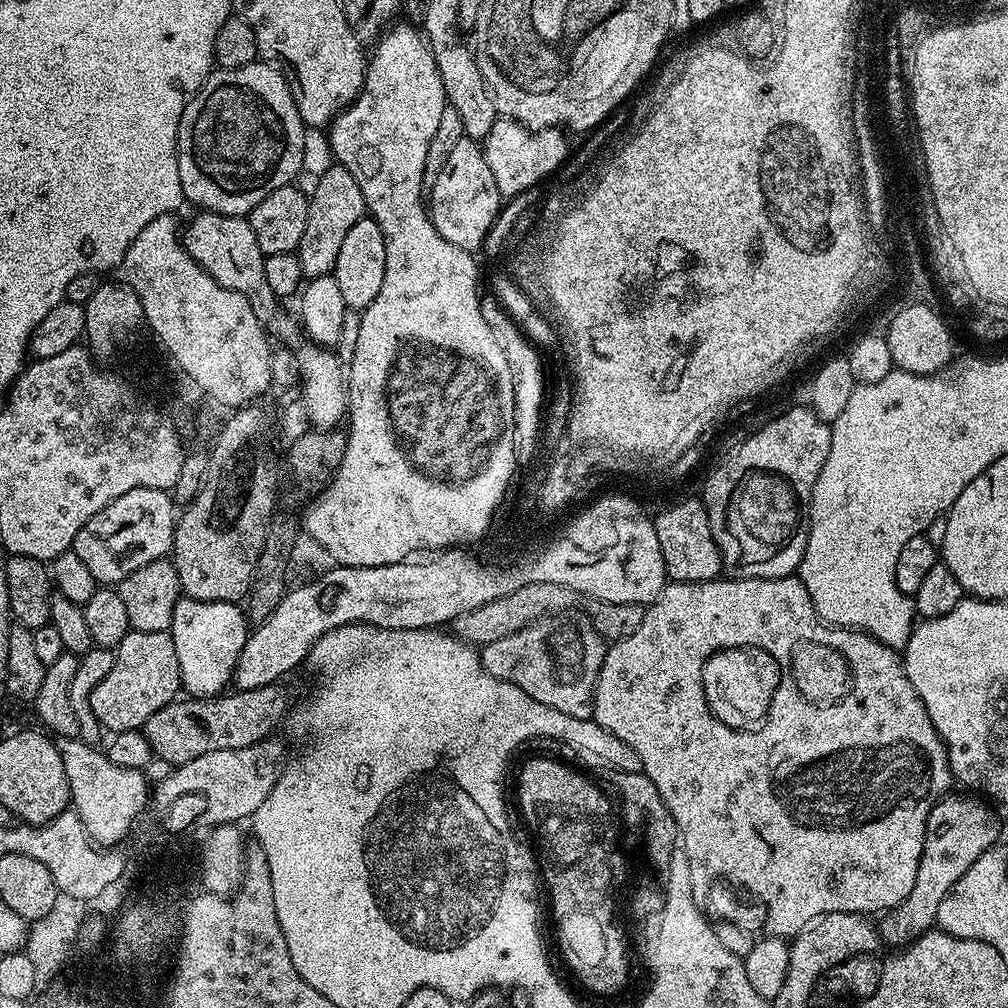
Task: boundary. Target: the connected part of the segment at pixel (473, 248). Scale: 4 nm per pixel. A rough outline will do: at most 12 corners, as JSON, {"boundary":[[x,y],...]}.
{"boundary":[[459,140],[430,185],[432,225],[476,254],[502,197],[483,147]]}

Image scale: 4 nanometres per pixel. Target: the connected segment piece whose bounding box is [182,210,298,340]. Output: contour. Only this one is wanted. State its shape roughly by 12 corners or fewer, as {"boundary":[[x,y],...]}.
{"boundary":[[217,212],[182,232],[184,249],[252,303],[273,337],[298,324],[266,286],[251,219]]}

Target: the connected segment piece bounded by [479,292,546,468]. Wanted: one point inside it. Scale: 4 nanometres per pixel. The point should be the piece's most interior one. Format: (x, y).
(527, 373)

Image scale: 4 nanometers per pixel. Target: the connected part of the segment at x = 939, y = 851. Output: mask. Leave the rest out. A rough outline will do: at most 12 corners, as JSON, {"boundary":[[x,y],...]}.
{"boundary":[[938,800],[918,877],[879,919],[906,946],[936,924],[958,878],[1001,837],[989,803]]}

